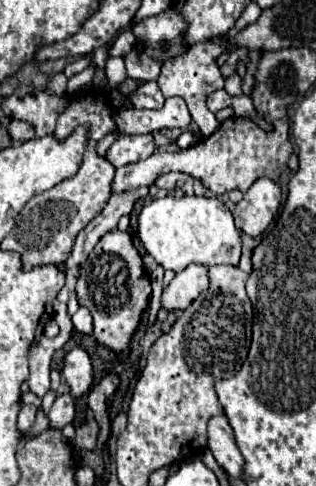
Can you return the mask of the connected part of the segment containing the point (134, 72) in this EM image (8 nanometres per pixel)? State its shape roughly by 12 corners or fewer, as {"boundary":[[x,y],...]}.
{"boundary":[[134,49],[124,57],[132,79],[158,79],[158,59]]}

